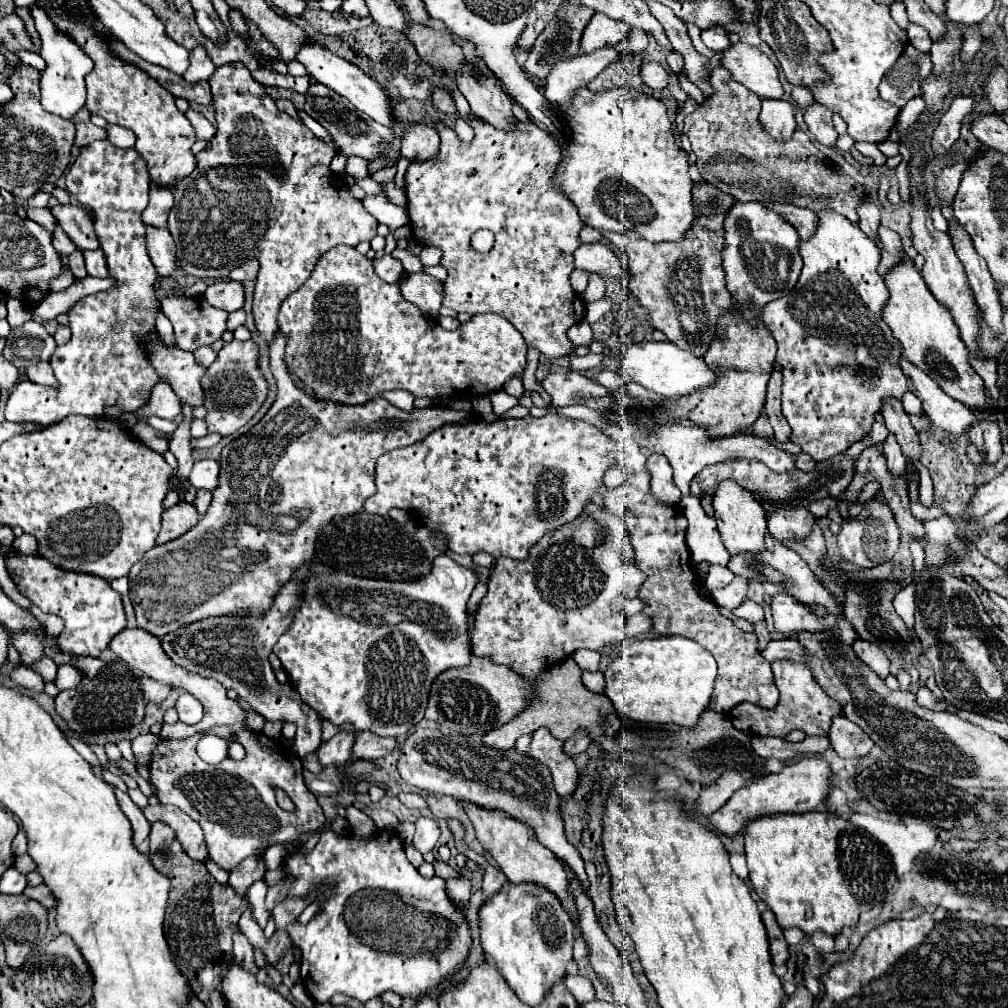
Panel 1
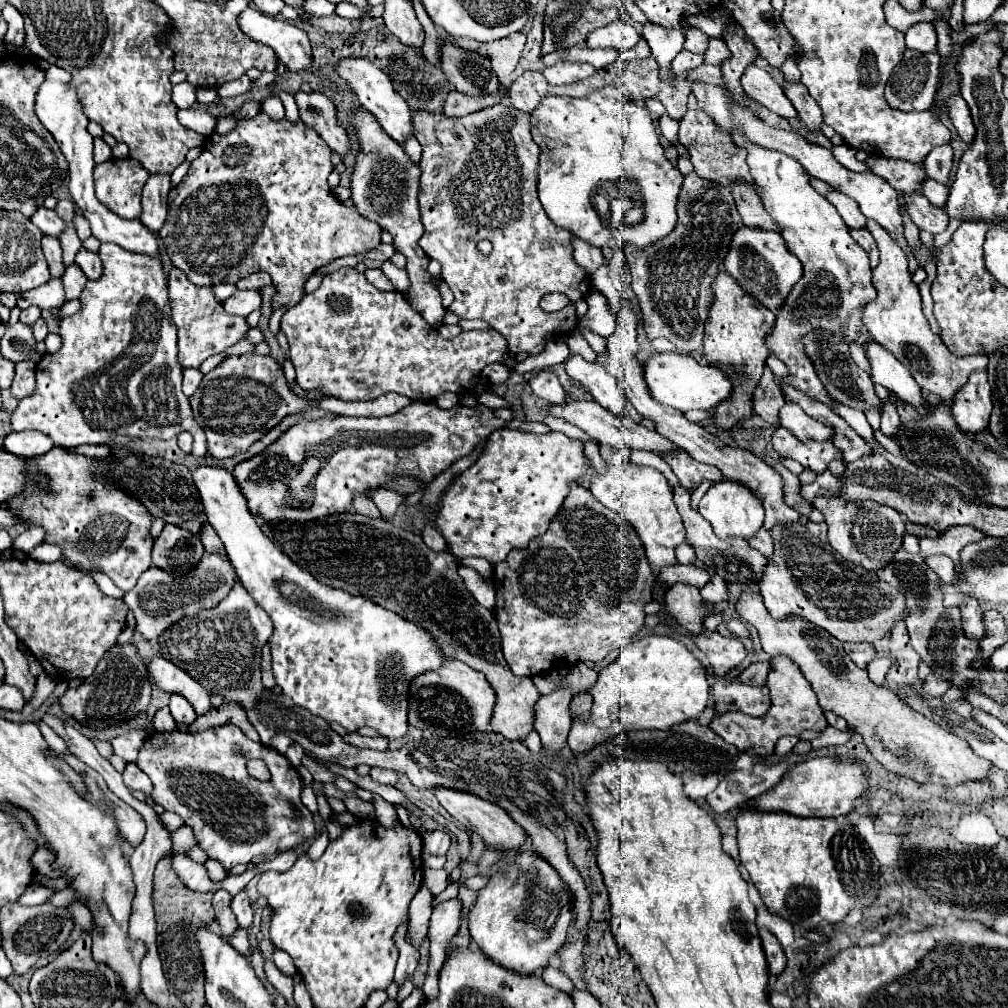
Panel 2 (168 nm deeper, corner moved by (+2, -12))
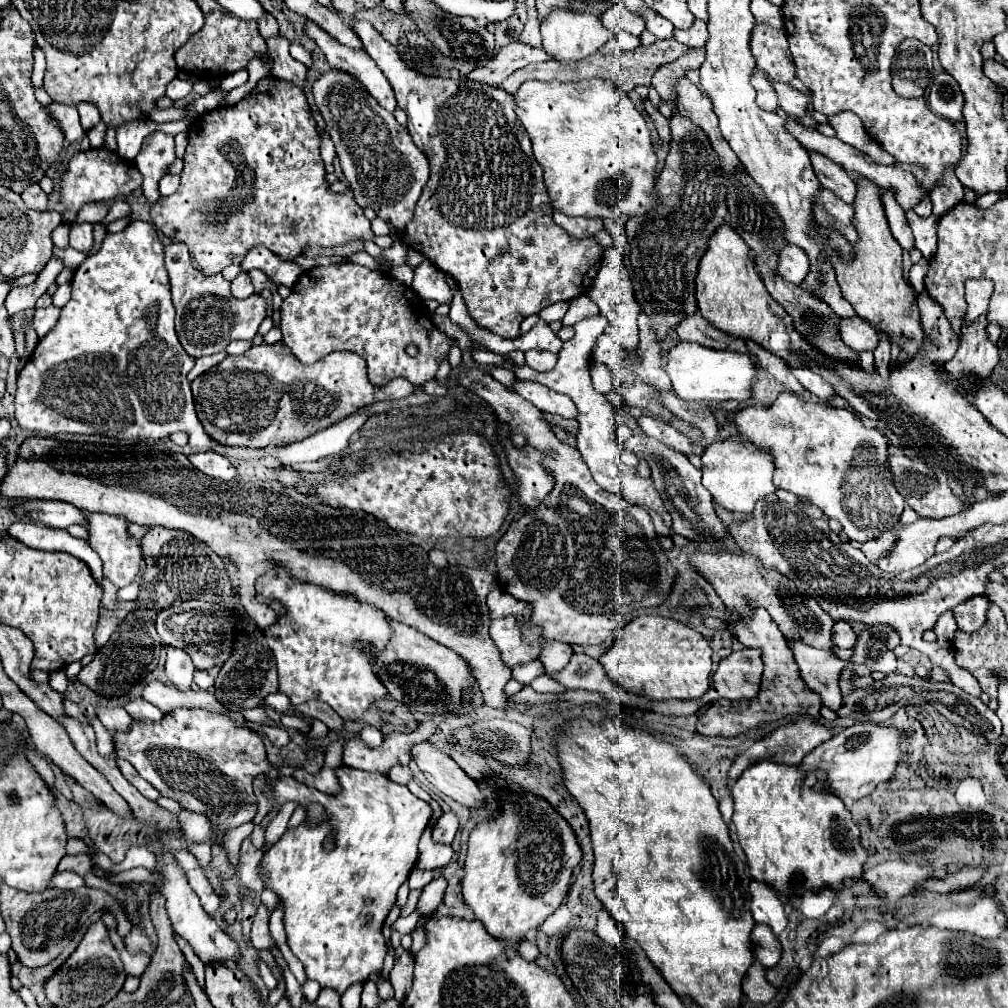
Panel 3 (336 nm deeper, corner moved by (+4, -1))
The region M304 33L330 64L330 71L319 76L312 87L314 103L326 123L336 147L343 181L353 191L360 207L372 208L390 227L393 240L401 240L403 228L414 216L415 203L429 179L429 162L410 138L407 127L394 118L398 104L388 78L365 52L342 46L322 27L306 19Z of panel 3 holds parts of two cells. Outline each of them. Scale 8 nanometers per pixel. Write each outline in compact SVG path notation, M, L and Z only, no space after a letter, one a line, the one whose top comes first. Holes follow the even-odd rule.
M306 19L303 26L307 38L315 43L319 50L322 50L330 68L353 75L383 109L394 114L398 107L394 90L391 90L388 78L382 74L380 67L365 50L351 50L350 47L342 46L339 41L325 33L324 29L312 20Z
M331 68L316 79L312 87L312 95L336 147L336 157L339 159L343 181L347 182L353 191L356 203L363 209L372 208L376 215L389 225L389 235L393 240L401 240L403 228L406 228L407 223L412 220L415 203L420 198L430 176L428 158L418 150L418 146L408 134L407 127L397 123L394 114L383 109L378 101L372 98L366 87L350 73Z

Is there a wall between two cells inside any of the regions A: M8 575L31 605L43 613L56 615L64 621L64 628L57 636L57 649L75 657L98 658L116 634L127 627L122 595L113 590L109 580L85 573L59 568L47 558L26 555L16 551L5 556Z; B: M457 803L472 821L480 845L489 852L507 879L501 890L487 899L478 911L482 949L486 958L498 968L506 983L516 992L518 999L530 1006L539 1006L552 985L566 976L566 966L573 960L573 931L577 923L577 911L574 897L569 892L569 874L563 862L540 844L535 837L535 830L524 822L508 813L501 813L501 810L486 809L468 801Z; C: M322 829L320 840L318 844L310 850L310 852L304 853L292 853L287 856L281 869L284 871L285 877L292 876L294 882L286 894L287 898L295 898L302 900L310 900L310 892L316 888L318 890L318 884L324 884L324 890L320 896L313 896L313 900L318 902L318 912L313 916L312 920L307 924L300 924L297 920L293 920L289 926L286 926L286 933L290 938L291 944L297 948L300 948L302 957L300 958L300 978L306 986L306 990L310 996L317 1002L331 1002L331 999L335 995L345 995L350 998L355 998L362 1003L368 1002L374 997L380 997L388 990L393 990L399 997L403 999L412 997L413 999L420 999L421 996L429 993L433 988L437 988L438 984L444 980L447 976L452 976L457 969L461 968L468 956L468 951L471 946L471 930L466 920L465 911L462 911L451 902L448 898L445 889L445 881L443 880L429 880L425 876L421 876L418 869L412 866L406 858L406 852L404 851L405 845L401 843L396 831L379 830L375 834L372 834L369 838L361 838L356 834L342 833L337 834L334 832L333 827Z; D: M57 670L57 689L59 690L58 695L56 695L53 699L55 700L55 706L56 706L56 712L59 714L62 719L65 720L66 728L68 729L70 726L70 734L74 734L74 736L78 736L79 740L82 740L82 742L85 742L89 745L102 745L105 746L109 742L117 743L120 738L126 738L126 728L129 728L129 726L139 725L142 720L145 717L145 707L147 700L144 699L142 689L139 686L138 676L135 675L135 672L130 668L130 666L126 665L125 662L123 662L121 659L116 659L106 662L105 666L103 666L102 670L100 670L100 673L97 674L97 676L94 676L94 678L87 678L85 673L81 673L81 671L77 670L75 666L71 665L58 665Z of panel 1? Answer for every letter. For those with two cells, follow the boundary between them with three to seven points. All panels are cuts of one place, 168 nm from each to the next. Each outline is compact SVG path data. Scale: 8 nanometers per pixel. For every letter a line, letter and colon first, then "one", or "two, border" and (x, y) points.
A: one
B: two, border (507, 881), (529, 881), (543, 885), (558, 898), (574, 923)
C: one
D: two, border (81, 673), (79, 682), (73, 688), (59, 691)

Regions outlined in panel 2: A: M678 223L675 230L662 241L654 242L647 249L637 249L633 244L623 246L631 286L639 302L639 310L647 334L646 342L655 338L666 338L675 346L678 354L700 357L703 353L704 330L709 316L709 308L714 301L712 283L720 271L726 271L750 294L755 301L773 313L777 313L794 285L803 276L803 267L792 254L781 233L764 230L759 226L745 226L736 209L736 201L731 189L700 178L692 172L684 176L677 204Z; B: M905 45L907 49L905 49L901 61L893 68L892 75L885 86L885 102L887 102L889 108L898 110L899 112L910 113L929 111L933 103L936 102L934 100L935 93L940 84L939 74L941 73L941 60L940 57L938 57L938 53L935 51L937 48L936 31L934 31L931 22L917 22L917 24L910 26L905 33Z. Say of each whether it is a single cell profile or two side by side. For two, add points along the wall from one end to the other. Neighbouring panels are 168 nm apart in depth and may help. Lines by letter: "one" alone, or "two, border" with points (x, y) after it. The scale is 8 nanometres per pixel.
A: two, border (743, 225), (731, 236), (722, 262), (723, 270)
B: two, border (907, 49), (916, 49), (924, 53), (934, 51)

